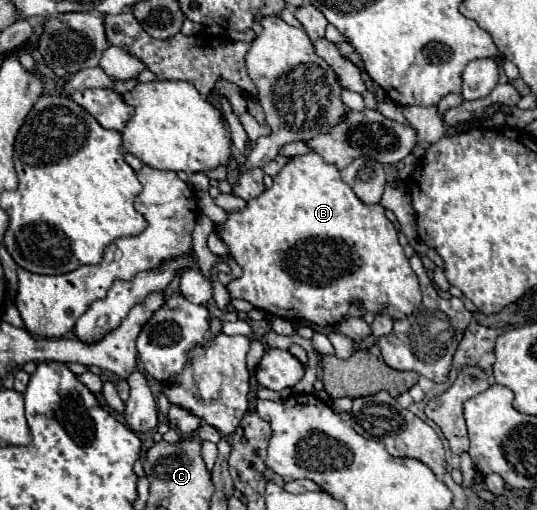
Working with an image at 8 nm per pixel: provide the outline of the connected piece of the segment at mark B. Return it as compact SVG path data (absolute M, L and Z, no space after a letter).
M316 152L294 156L274 176L272 188L250 200L246 210L228 214L228 222L218 232L218 238L226 242L242 268L242 276L228 284L230 296L248 300L254 308L272 316L286 320L304 318L318 326L334 326L348 316L360 316L356 302L362 302L374 314L388 314L392 318L412 314L420 304L418 278L404 256L396 228L384 216L384 208L380 204L364 204L340 178L340 170L324 162Z

